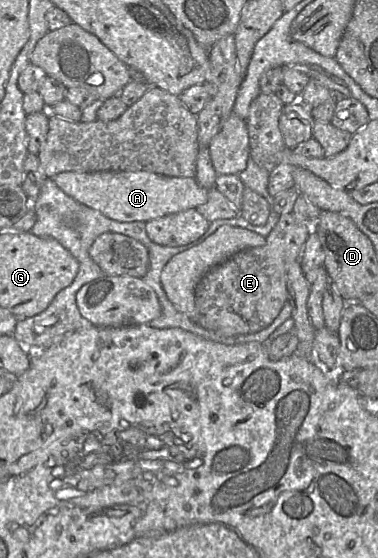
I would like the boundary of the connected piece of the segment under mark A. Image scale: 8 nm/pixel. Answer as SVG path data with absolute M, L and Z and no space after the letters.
M100 171L100 172L61 172L52 181L68 196L95 209L104 216L120 222L147 222L186 209L204 204L208 189L201 187L193 177L168 177L149 171Z

